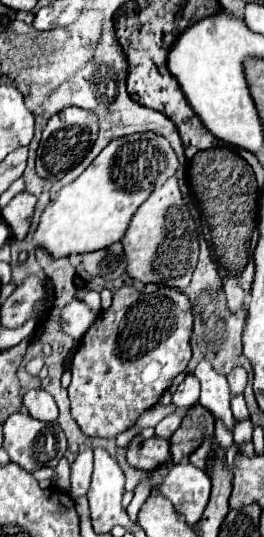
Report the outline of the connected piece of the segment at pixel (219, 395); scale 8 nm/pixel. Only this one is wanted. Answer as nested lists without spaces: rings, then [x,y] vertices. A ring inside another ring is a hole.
[[[204,359],[198,363],[194,375],[200,381],[200,399],[198,403],[206,407],[214,417],[218,417],[230,431],[234,429],[234,417],[230,411],[230,391],[224,375],[218,375],[212,365]]]

